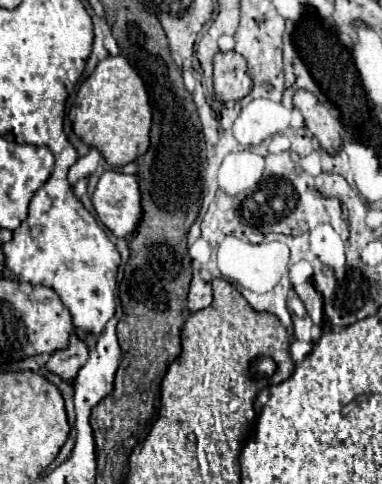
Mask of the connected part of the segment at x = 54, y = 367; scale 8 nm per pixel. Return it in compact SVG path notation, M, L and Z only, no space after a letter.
M72 333L68 347L64 351L54 351L46 361L46 367L52 373L60 375L62 379L74 379L78 369L86 363L86 359L88 359L86 343L76 333Z

